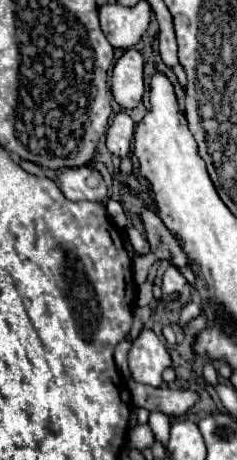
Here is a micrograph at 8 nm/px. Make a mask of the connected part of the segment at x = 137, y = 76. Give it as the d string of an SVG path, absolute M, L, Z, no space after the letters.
M134 48L126 50L118 58L118 62L114 64L110 86L112 86L114 100L122 108L132 110L142 102L142 94L144 94L142 66L144 66L142 54L138 50L134 50Z

